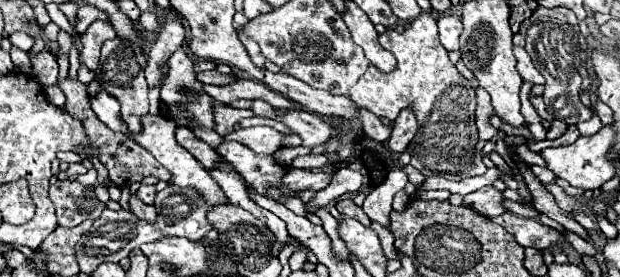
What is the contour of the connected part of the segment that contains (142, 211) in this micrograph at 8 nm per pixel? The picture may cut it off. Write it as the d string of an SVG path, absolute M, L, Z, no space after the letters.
M131 195L129 197L129 209L139 217L139 219L145 219L145 221L155 221L157 219L157 211L153 205L143 205L139 197Z

